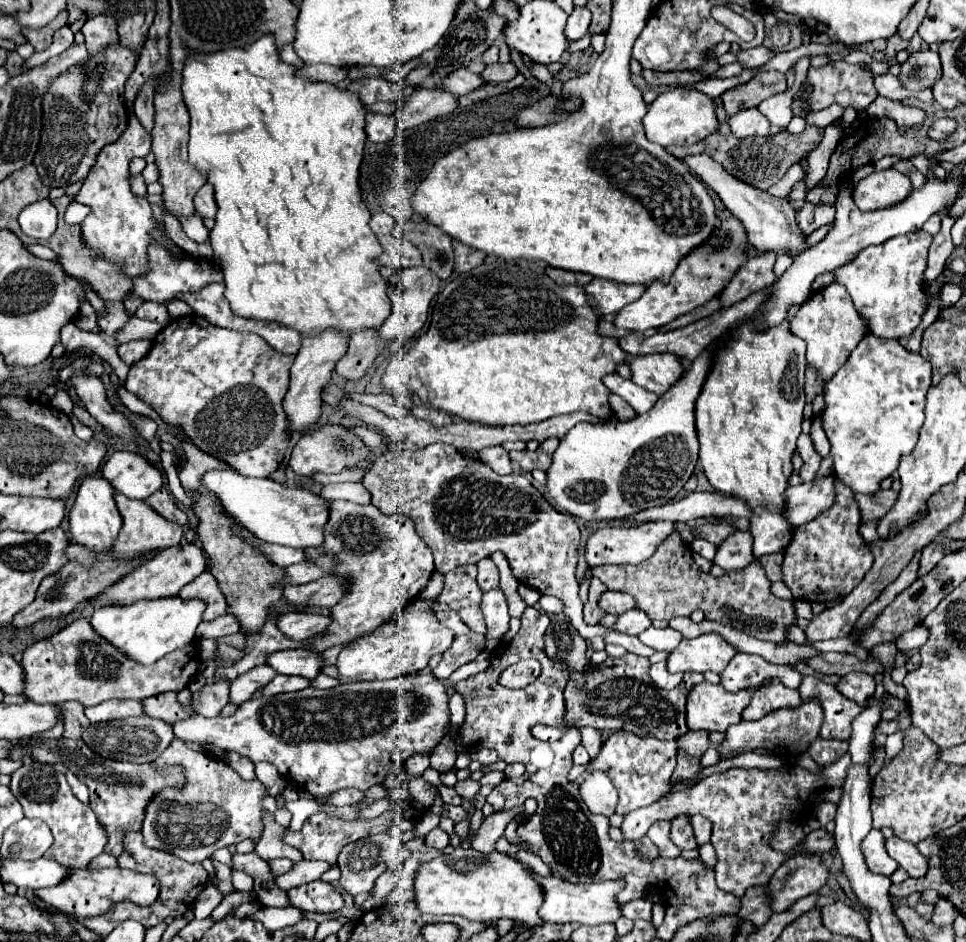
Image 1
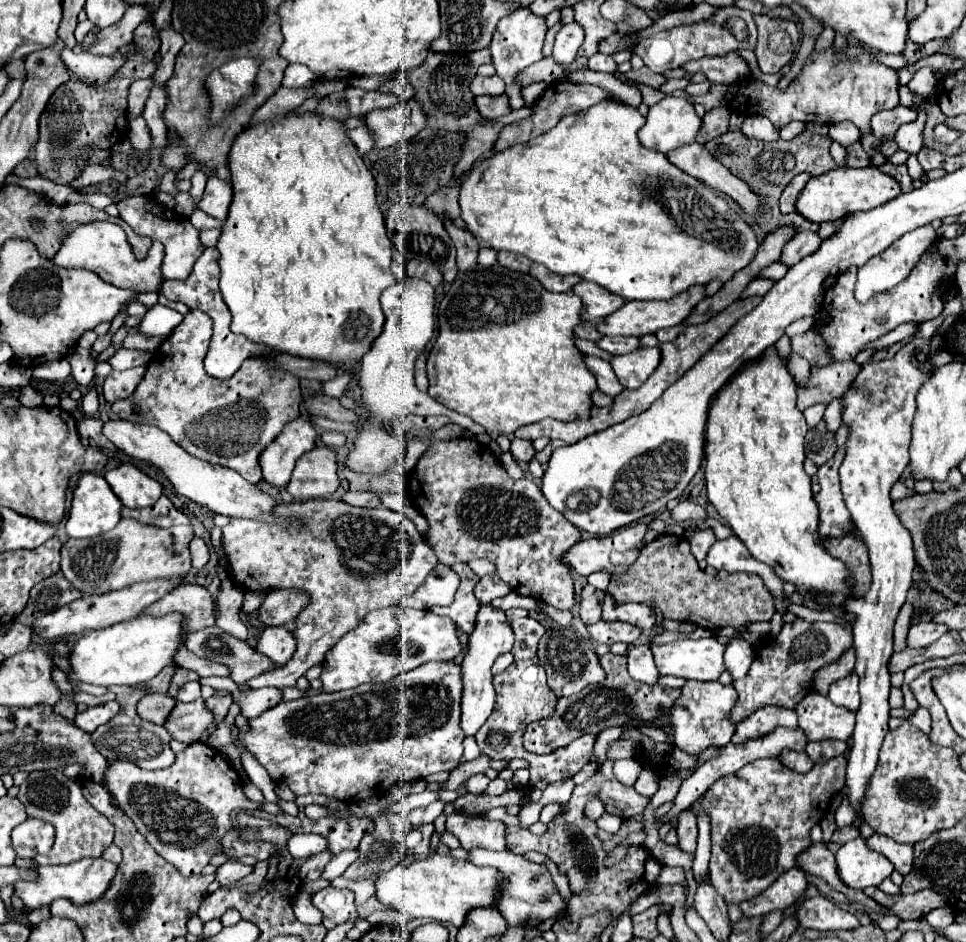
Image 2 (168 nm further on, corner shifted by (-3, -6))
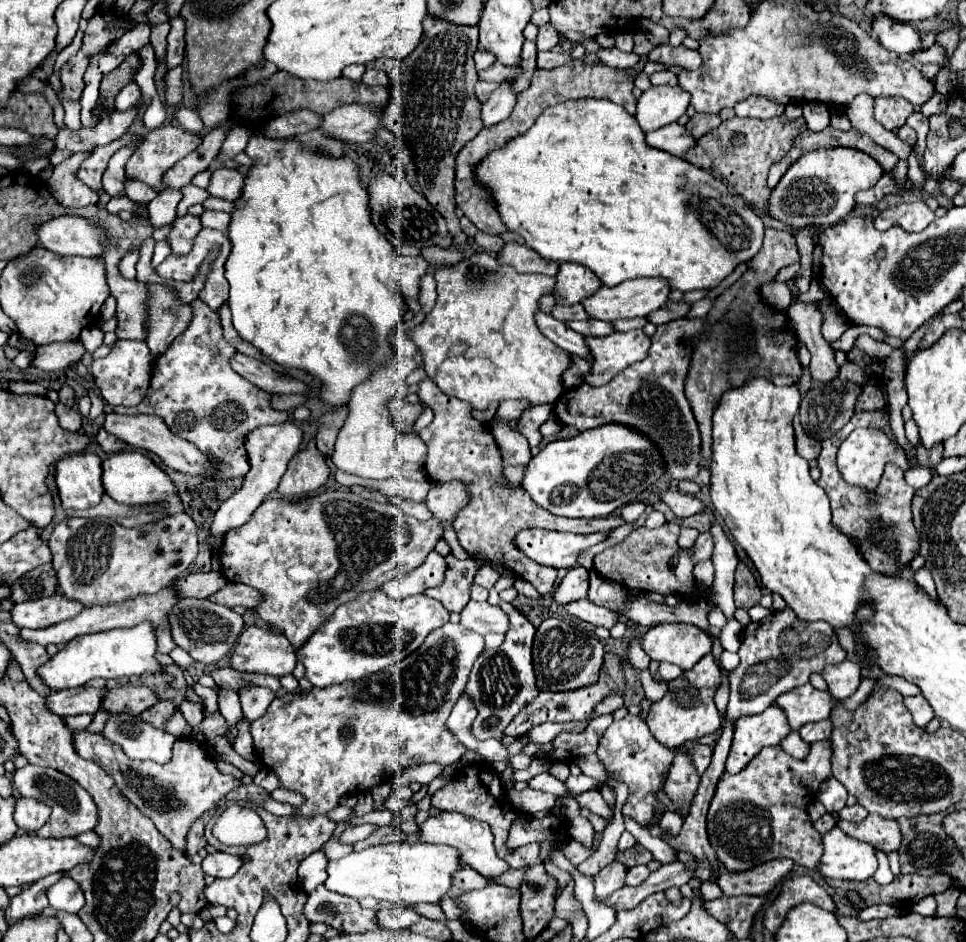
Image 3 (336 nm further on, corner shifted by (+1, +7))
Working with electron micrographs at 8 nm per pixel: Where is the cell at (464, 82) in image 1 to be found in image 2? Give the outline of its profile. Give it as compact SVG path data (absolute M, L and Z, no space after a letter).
M498 75L474 77L470 89L474 95L504 95L504 81Z

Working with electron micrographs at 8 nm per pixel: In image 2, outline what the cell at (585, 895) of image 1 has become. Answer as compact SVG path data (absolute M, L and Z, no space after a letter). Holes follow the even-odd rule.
M482 847L470 849L468 861L472 861L474 865L496 867L502 873L504 885L500 885L500 893L496 893L496 907L500 905L498 911L502 913L508 925L520 925L522 921L536 921L536 919L546 921L550 917L562 917L566 913L566 903L558 893L556 885L552 883L552 877L544 865L532 863L512 851L490 851ZM542 897L546 897L546 901L542 901Z

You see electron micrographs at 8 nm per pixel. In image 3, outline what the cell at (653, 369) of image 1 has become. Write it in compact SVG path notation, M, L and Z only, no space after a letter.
M642 330L612 332L604 338L586 338L586 344L594 356L594 364L584 380L592 386L608 384L616 374L644 360L650 350L650 338Z

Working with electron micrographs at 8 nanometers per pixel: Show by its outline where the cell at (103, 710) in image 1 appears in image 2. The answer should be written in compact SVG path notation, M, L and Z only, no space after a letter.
M108 701L108 703L96 705L96 707L88 707L88 709L82 711L82 713L76 713L72 723L74 723L76 727L84 729L86 733L92 733L98 725L108 723L118 711L120 711L118 701Z

